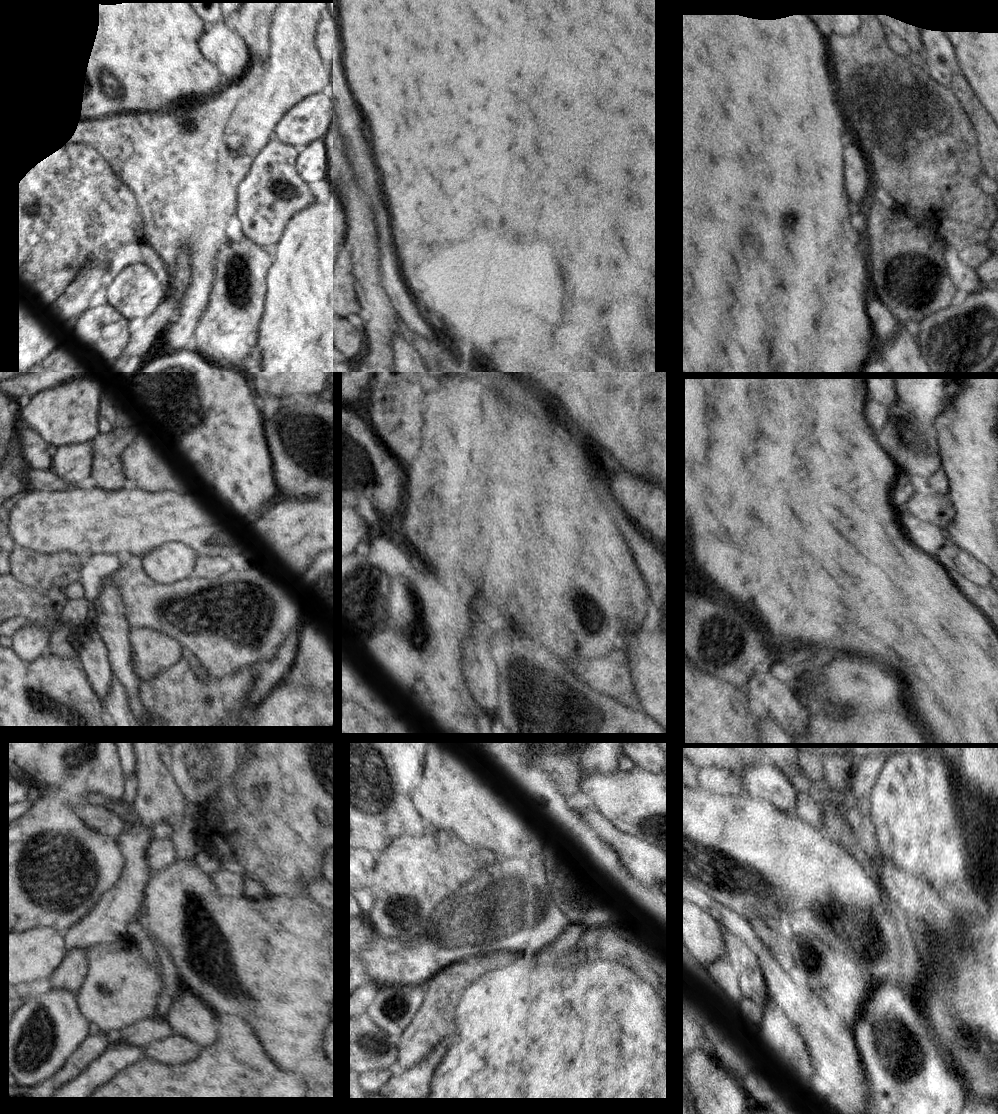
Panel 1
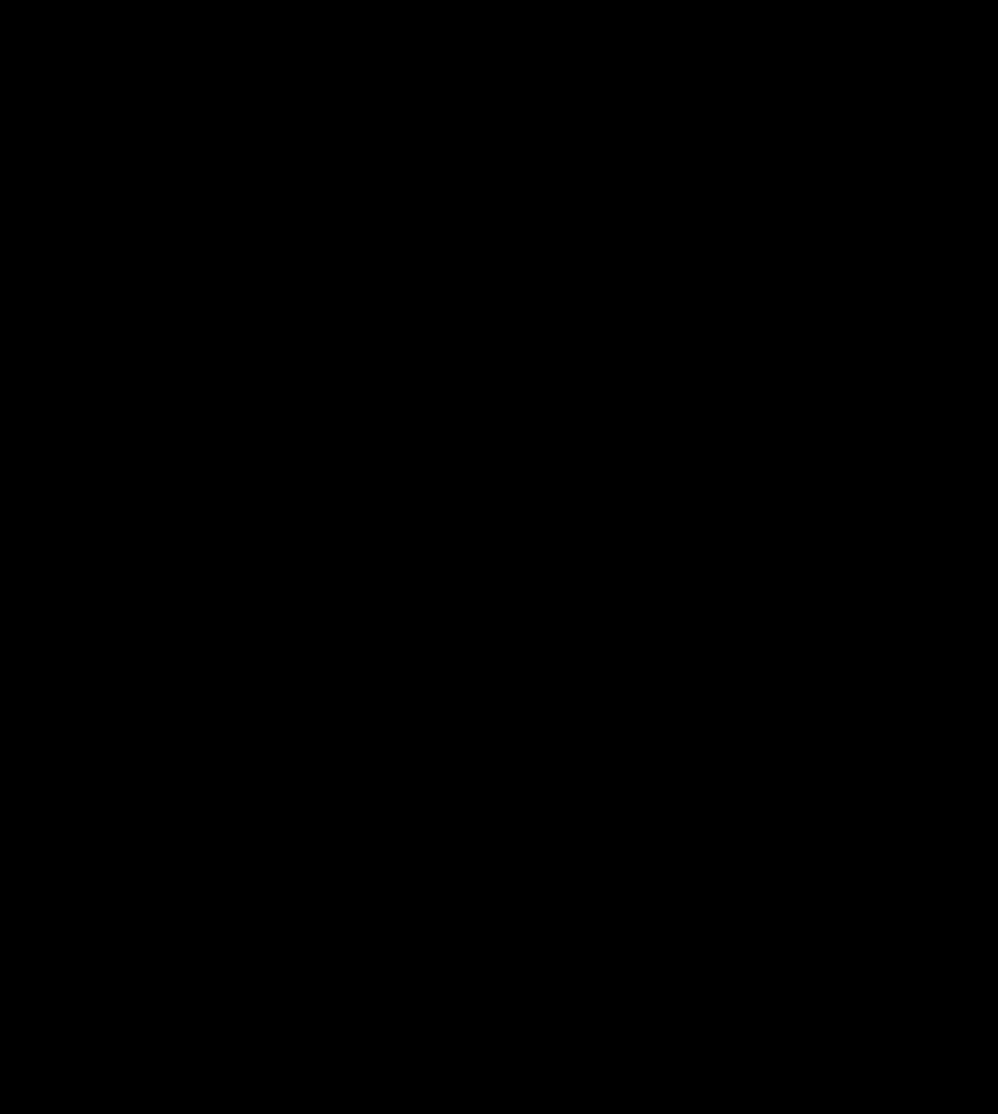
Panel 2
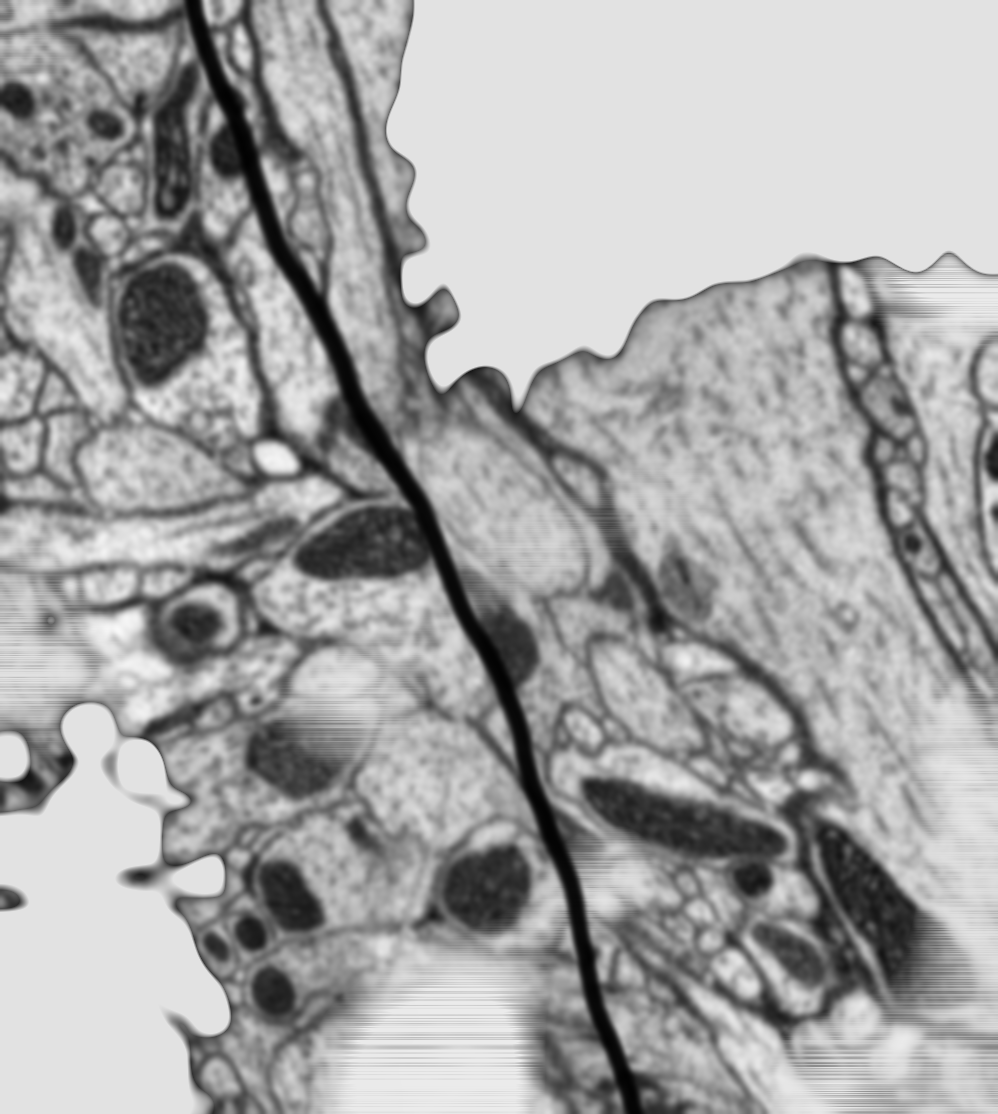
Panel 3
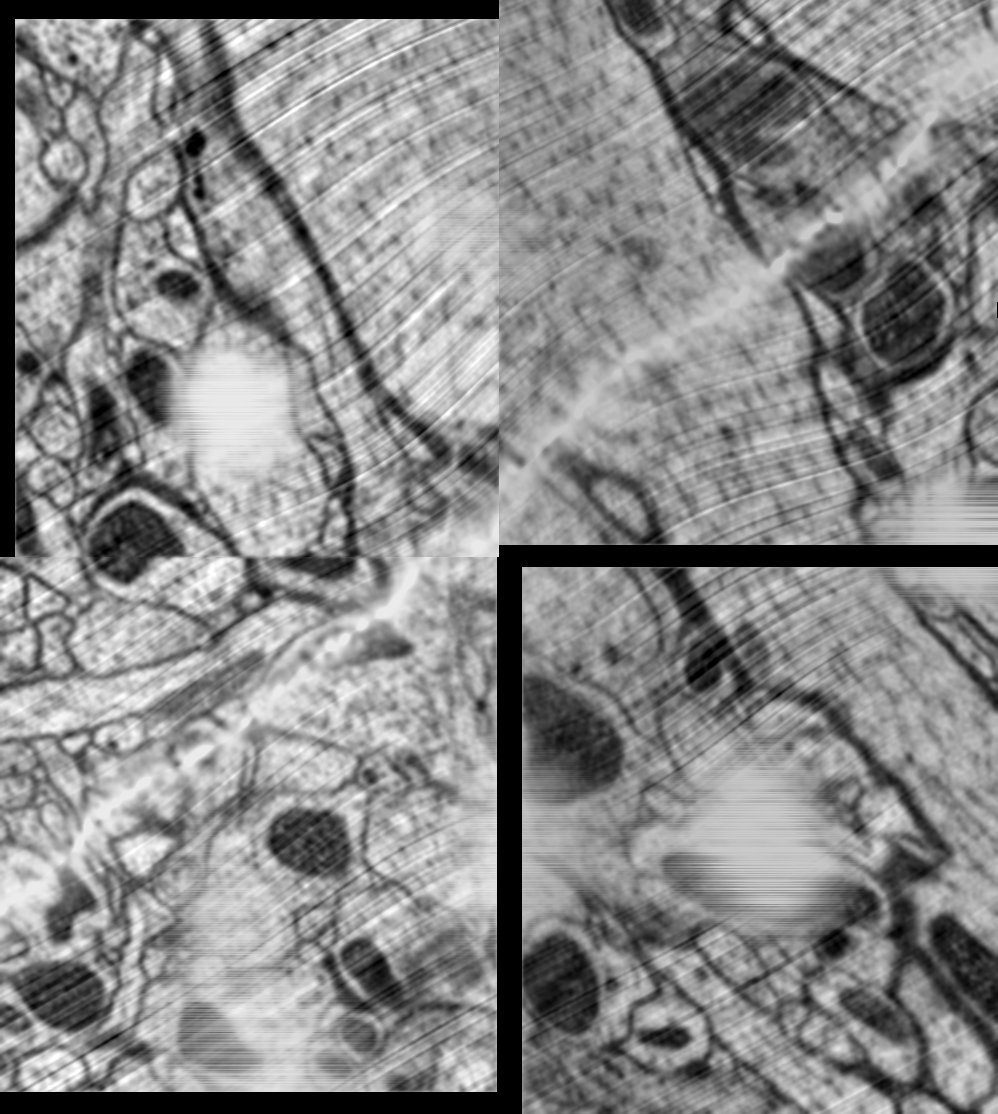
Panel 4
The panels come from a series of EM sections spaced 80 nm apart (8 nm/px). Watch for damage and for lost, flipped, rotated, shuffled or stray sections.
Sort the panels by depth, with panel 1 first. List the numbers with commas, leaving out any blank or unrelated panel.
1, 4, 3

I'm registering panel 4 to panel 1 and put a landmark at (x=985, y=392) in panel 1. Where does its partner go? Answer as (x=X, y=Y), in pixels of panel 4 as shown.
(x=939, y=402)

